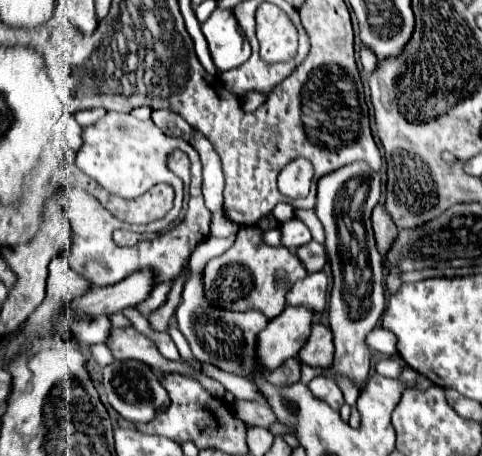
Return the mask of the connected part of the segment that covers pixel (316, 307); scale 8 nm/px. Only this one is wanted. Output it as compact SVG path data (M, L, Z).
M320 271L298 281L286 295L286 305L292 307L302 305L310 309L318 319L326 307L326 295L328 295L328 277L324 271Z

